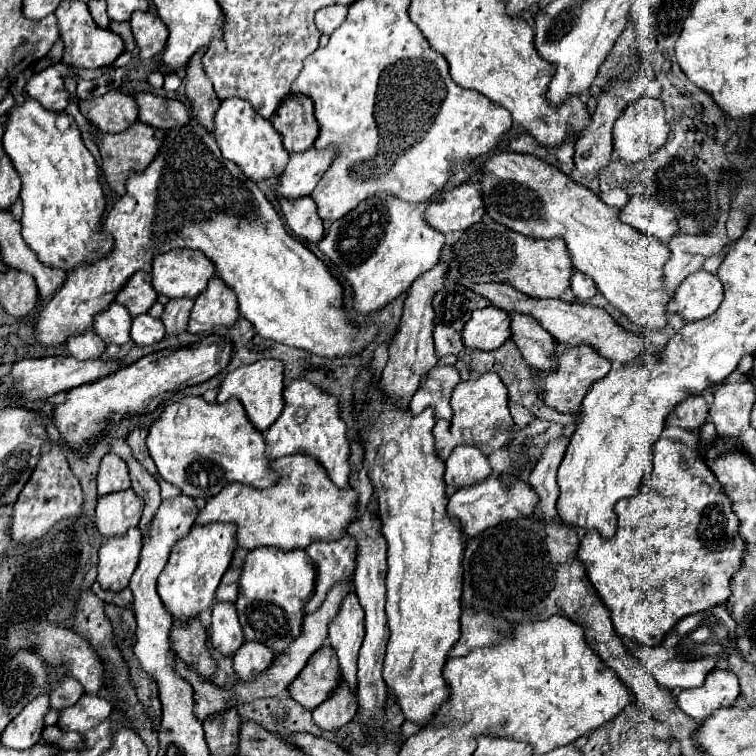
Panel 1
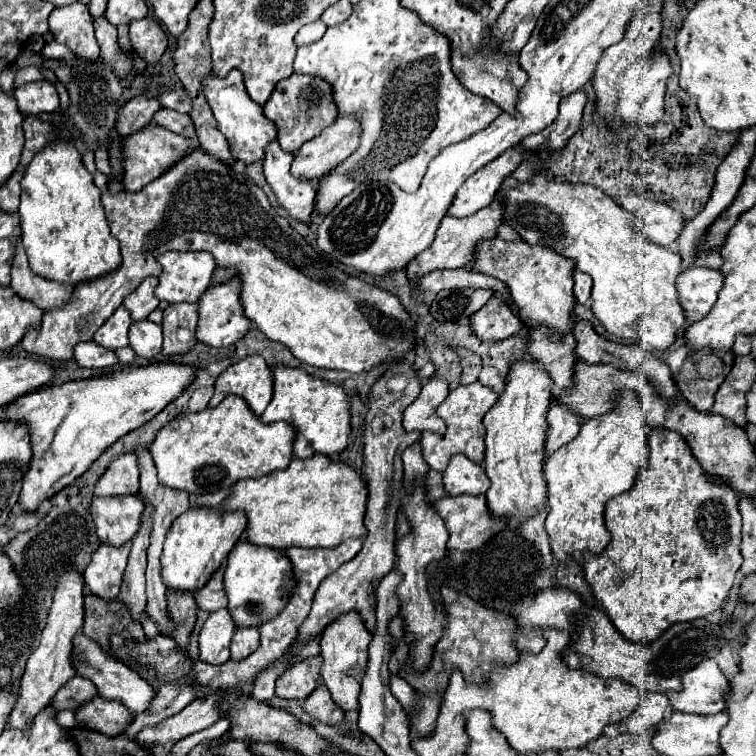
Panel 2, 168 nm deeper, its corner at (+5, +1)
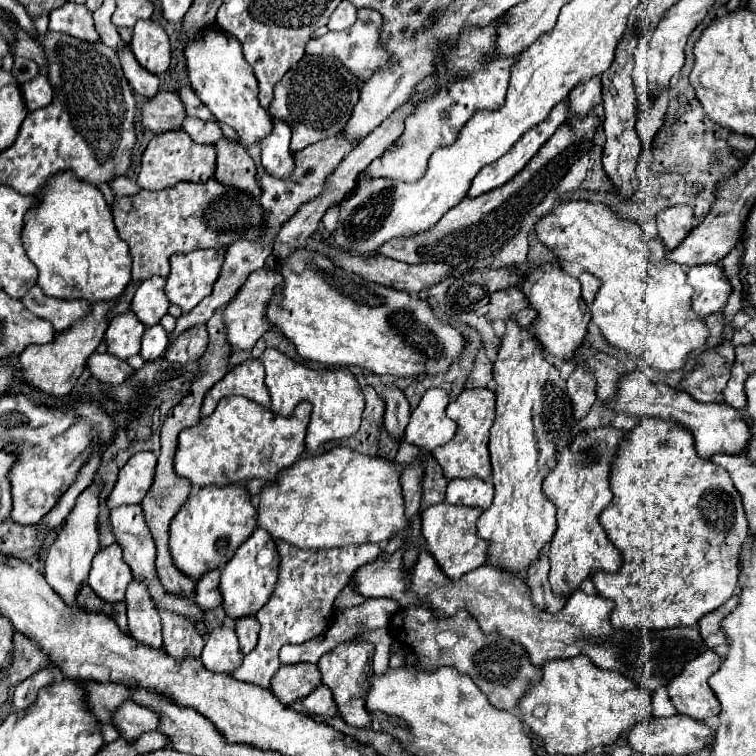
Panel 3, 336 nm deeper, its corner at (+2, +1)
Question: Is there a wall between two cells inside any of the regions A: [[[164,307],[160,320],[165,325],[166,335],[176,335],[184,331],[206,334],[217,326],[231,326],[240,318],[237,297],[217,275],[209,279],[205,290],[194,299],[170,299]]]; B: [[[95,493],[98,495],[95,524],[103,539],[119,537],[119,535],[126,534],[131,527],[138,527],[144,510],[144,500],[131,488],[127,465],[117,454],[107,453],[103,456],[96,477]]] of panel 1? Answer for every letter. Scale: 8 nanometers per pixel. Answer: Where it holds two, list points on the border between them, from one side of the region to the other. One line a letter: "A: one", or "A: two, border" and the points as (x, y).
A: two, border (194, 299), (185, 326), (186, 330)
B: two, border (130, 488), (127, 487), (98, 497)

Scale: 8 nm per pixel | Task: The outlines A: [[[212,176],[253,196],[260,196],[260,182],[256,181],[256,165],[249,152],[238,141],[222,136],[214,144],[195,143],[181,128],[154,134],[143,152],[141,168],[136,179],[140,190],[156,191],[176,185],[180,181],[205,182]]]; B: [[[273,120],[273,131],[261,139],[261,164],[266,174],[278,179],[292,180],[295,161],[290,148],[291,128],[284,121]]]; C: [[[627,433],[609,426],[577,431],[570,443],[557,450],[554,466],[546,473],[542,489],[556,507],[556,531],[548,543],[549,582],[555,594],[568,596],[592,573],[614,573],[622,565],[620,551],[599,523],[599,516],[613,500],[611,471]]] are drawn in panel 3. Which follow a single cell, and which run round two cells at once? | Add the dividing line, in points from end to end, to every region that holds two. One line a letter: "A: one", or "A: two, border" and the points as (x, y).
A: two, border (214, 144), (216, 157), (214, 175)
B: one
C: one

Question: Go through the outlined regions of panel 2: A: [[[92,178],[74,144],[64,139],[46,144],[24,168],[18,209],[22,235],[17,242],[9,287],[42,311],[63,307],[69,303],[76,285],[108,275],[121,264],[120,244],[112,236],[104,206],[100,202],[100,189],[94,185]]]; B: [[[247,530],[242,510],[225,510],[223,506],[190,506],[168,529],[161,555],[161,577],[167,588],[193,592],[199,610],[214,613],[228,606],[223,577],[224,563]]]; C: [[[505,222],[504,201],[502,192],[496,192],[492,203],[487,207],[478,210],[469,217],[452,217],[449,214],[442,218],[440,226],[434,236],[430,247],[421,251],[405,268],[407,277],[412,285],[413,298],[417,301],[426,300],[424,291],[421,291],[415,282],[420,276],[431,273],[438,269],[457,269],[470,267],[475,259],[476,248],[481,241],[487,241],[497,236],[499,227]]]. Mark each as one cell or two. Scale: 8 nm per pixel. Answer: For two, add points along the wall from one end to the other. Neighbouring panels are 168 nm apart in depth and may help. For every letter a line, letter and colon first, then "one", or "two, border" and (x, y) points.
A: two, border (21, 240), (29, 268), (35, 274), (49, 280), (56, 280), (74, 286)
B: two, border (223, 565), (202, 586), (193, 592)
C: one

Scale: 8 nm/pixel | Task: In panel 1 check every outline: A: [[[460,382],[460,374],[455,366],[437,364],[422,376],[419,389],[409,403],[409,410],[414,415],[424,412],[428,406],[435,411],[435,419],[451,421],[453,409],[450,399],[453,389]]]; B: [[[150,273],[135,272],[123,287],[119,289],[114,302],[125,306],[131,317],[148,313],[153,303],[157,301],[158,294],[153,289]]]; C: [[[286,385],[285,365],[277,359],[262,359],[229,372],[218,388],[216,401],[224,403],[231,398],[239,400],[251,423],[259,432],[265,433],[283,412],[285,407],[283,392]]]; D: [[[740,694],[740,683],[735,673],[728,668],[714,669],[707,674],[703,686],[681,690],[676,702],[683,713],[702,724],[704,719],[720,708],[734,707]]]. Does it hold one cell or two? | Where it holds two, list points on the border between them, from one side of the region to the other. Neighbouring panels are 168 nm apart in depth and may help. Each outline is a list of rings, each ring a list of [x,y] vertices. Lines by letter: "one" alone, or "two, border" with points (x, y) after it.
A: one
B: one
C: one
D: one

